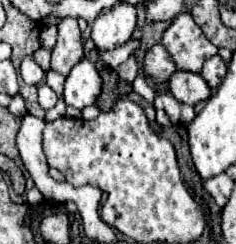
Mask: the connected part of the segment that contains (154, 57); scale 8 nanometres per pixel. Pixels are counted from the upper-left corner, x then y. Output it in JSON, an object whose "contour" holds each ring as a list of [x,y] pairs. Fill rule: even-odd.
{"contour":[[[157,43],[147,51],[147,55],[143,59],[143,71],[155,85],[169,83],[171,75],[177,71],[177,67],[171,61],[171,55],[163,43]]]}

